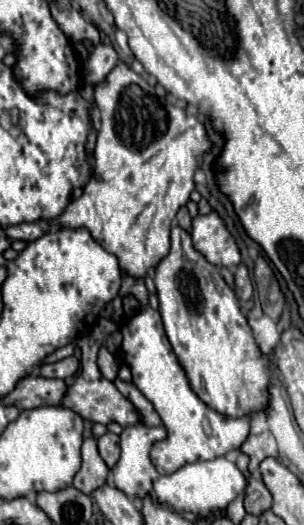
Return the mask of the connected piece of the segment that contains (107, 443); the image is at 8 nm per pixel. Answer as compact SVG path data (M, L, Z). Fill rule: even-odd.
M106 433L106 435L98 437L98 451L100 451L100 457L104 459L104 463L108 465L108 469L112 469L116 465L116 461L120 459L118 441L120 441L120 437L114 433Z

